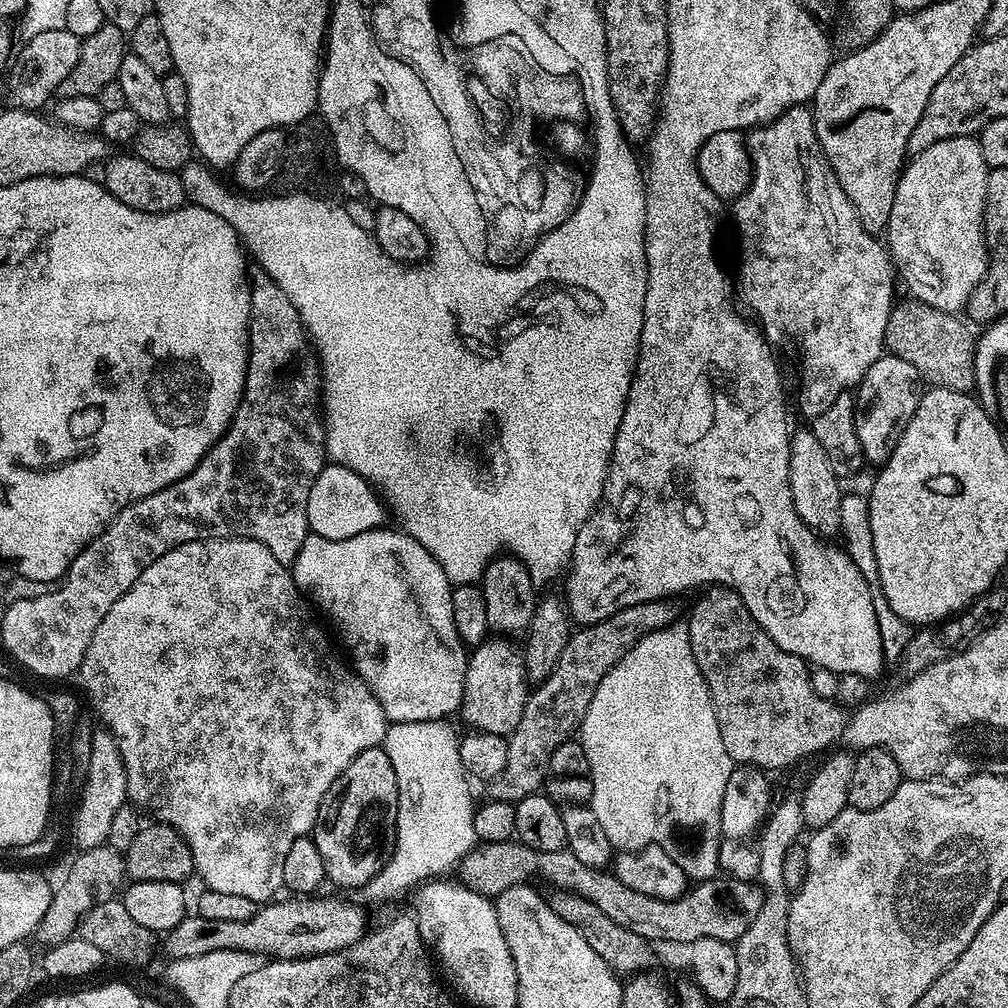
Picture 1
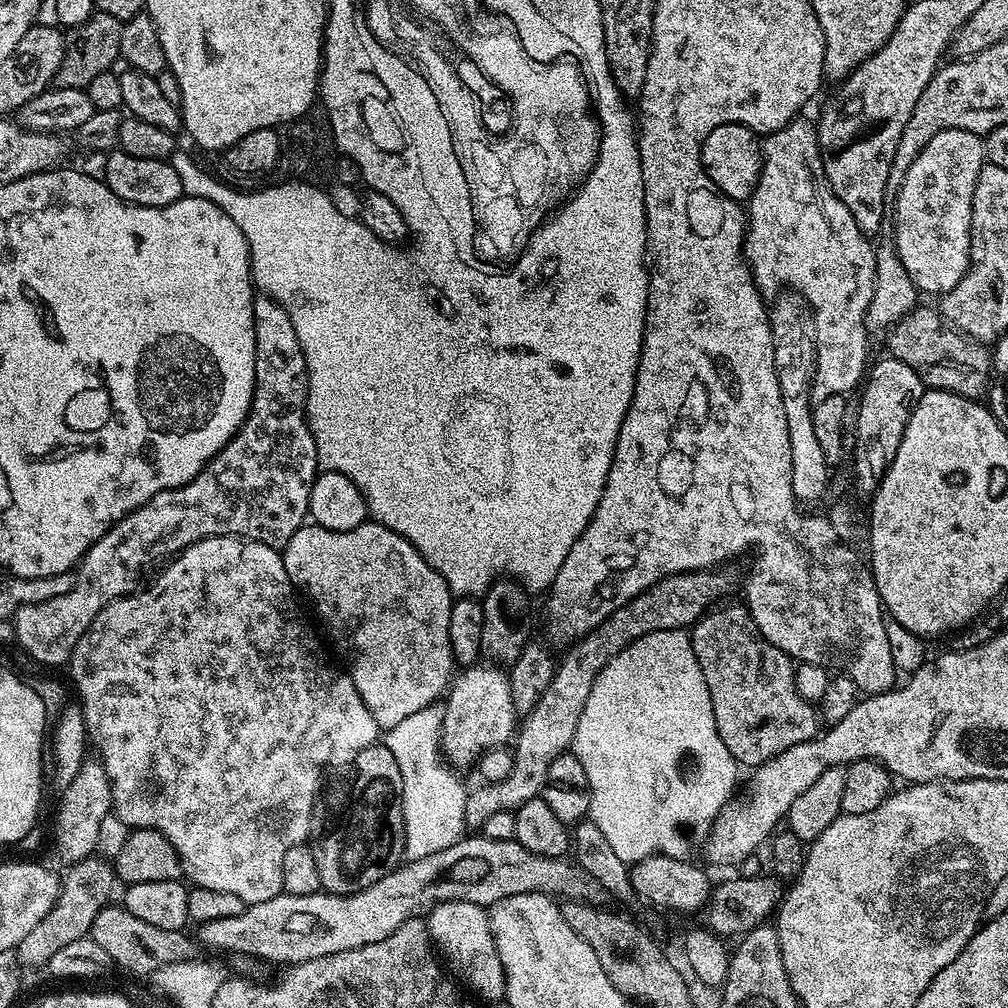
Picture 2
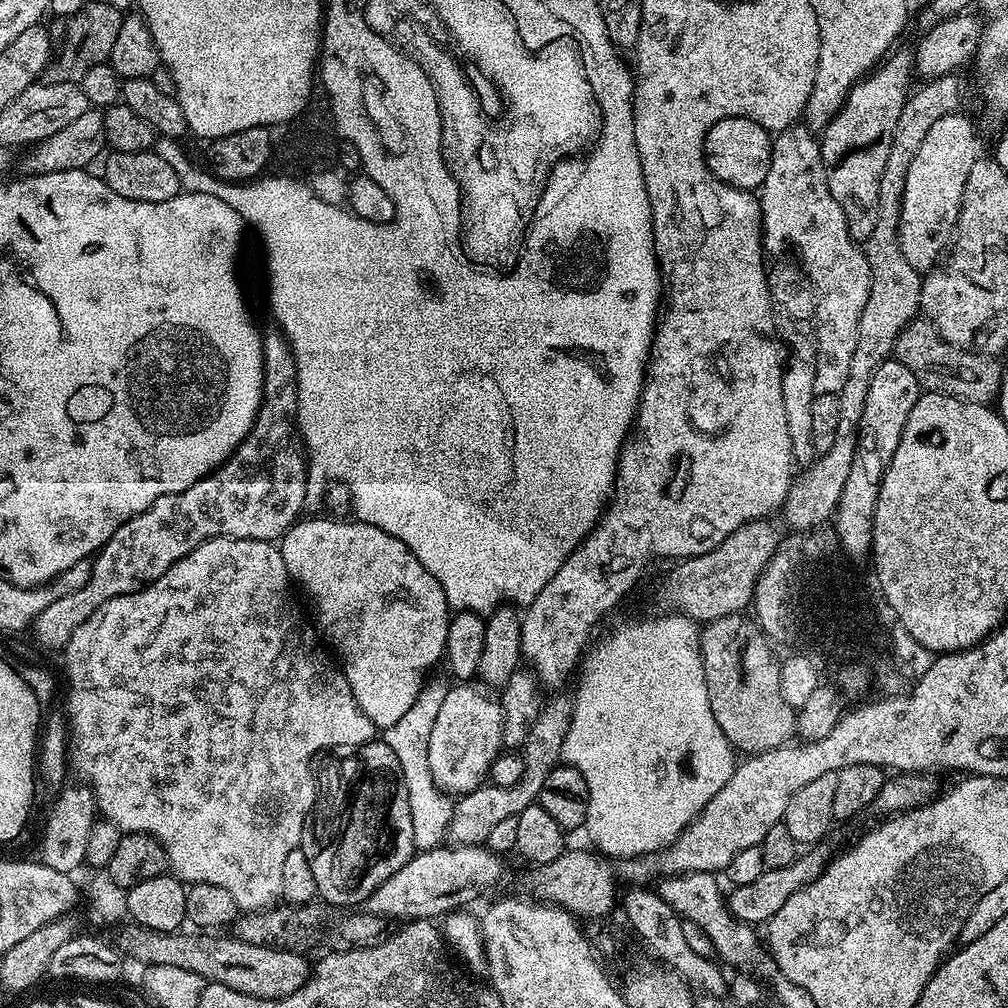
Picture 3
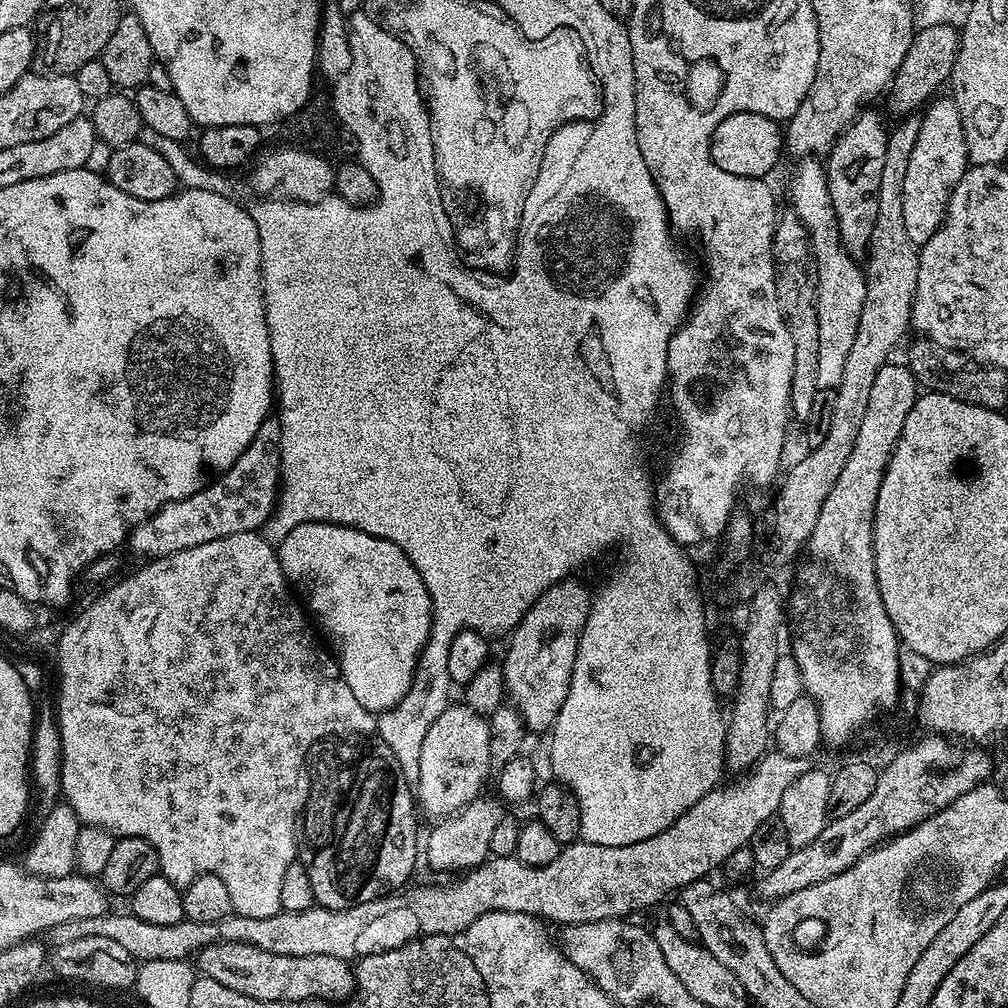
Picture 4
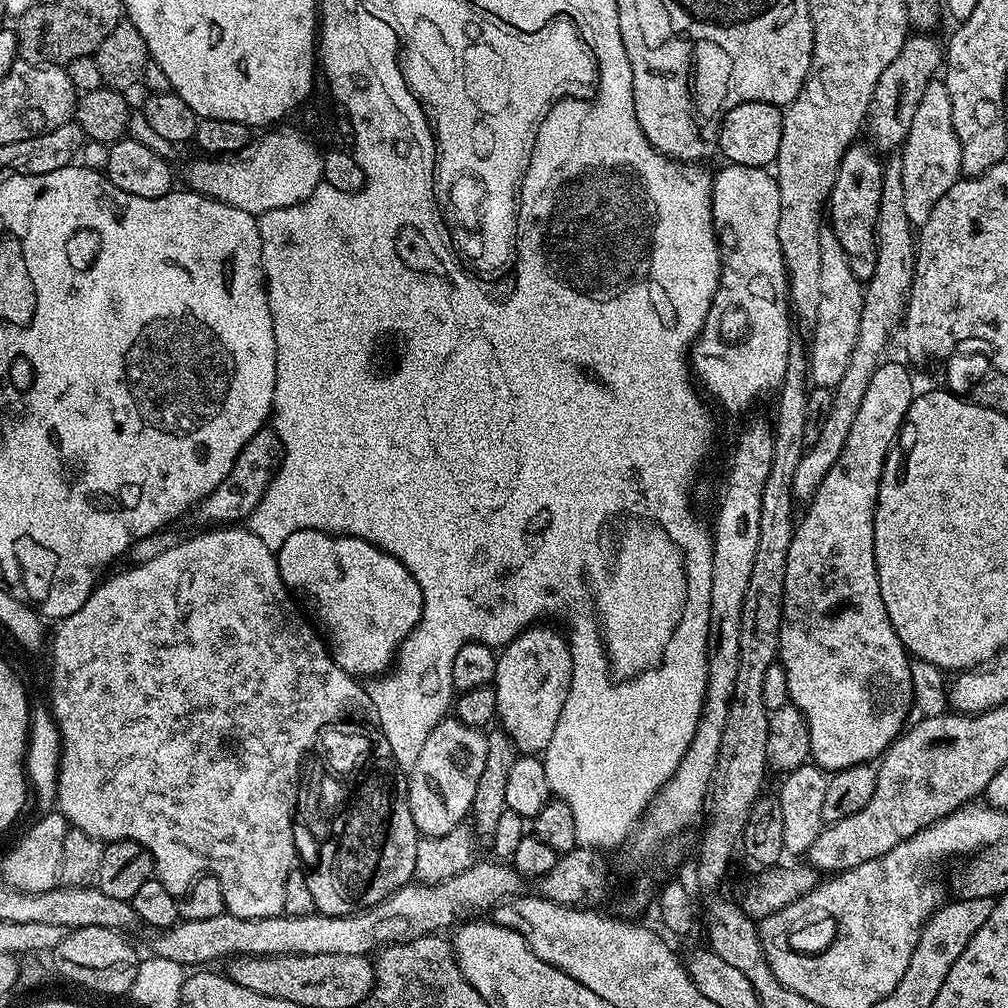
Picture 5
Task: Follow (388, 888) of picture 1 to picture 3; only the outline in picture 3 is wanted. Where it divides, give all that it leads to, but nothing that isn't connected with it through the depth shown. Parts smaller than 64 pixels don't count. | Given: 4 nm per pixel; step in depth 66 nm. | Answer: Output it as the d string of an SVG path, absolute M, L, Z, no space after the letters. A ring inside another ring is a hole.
M429 679L414 698L414 704L394 726L386 729L386 739L390 750L398 757L402 766L402 778L406 778L406 794L410 794L410 818L414 822L414 842L417 849L435 848L448 835L448 823L452 817L453 801L445 793L437 789L434 778L430 774L430 726L434 718L438 718L438 709L442 706L442 698L446 698L449 681Z

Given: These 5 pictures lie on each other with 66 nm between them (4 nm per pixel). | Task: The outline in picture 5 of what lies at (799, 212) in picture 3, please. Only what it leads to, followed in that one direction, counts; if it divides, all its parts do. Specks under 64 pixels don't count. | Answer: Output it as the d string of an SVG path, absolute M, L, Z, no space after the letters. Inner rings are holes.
M831 227L820 229L820 249L822 250L822 298L818 302L818 318L814 325L816 333L810 340L808 370L810 380L817 388L838 386L846 374L846 366L850 366L850 354L854 354L854 346L858 342L858 326L862 318L862 302L864 288L858 278L854 278L854 270L850 270L850 261L846 258L846 250Z

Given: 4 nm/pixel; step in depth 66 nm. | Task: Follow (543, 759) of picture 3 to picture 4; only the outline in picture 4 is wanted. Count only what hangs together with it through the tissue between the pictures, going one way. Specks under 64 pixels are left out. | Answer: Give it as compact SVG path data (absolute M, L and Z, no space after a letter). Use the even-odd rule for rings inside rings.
M481 794L476 799L471 800L464 808L459 808L452 816L443 817L432 828L432 833L428 836L428 841L423 841L422 856L428 859L428 864L436 872L456 872L452 874L460 874L465 870L477 868L479 864L484 863L490 856L490 838L494 835L494 830L498 827L498 822L502 822L502 818L506 814L506 808L499 799L491 800L488 794Z

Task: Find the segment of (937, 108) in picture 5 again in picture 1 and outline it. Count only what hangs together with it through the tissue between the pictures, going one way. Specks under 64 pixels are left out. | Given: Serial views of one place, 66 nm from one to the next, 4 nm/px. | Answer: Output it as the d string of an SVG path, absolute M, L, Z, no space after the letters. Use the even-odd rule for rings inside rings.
M951 136L911 157L900 174L886 247L909 293L943 312L959 313L988 272L984 211L989 171L976 136Z

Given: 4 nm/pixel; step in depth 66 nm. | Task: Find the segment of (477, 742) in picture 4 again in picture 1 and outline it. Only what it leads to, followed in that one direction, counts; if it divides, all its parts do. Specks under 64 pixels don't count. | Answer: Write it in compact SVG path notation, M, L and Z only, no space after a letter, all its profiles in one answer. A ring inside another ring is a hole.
M488 638L483 644L475 645L471 649L468 669L464 675L464 697L459 711L459 715L464 716L465 722L469 724L467 726L469 729L498 734L507 738L516 729L518 722L522 722L524 707L530 695L530 681L524 674L524 657L521 649L517 645L515 648L512 644L515 643L508 638Z

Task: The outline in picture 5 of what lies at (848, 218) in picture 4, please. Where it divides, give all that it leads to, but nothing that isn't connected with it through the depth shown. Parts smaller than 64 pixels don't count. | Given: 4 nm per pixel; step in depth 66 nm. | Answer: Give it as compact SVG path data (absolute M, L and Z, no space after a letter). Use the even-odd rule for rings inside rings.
M857 142L846 150L834 178L832 193L828 195L826 216L827 219L832 219L832 233L838 238L842 250L846 250L846 258L850 261L850 270L854 270L854 278L867 282L874 274L874 266L878 266L876 223L878 202L882 198L884 170L881 157L867 143L863 143Z

